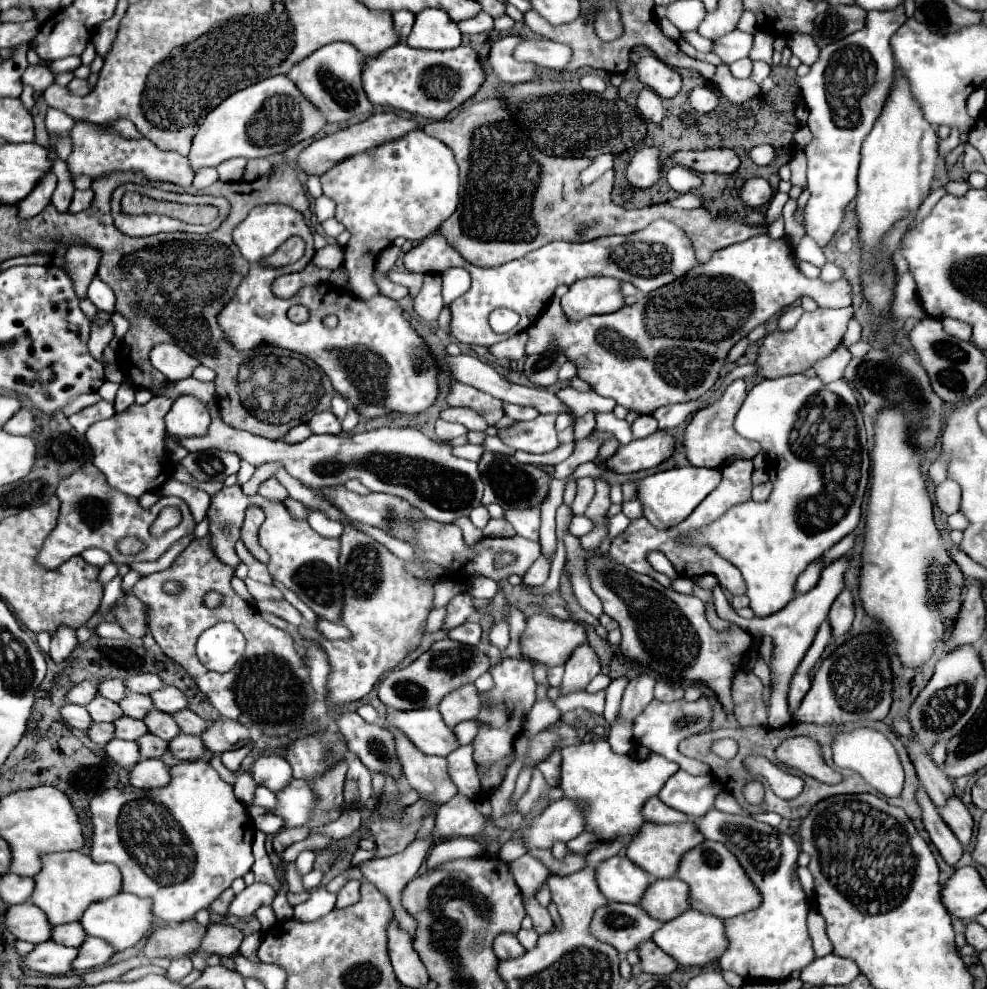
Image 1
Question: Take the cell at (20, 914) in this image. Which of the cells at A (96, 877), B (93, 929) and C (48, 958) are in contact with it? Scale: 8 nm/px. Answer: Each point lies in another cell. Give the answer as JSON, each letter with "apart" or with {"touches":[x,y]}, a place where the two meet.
{"A":{"touches":[42,912]},"B":"apart","C":{"touches":[43,941]}}

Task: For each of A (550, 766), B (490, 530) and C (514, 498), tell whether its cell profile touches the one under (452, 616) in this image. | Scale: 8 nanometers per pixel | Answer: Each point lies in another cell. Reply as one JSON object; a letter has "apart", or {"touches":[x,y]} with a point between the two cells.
{"A":"apart","B":"apart","C":"apart"}

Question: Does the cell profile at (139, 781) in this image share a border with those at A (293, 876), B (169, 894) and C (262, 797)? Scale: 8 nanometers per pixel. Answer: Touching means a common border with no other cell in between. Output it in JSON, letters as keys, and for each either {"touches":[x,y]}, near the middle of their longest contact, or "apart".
{"A":"apart","B":{"touches":[156,787]},"C":"apart"}

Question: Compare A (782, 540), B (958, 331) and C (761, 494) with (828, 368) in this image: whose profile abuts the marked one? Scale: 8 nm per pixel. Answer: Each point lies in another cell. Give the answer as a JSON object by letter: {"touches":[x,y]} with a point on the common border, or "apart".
{"A":{"touches":[828,382]},"B":"apart","C":"apart"}

